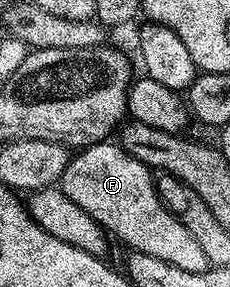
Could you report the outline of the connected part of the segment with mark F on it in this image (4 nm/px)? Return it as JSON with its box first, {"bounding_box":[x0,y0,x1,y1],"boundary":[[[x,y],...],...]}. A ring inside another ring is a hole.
{"bounding_box":[61,142,209,271],"boundary":[[[114,142],[93,143],[82,148],[65,169],[61,186],[69,201],[81,205],[89,217],[103,226],[104,232],[111,234],[112,231],[127,249],[177,265],[177,269],[182,271],[208,270],[209,264],[205,253],[201,253],[201,245],[193,241],[189,229],[169,214],[160,201],[152,168],[137,161]]]}

